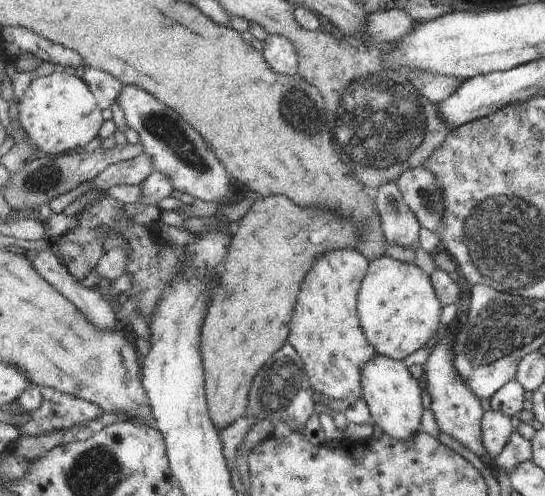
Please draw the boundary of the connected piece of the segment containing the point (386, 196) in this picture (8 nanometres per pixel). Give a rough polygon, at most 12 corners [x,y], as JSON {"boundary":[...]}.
{"boundary":[[397,182],[374,191],[390,246],[416,249],[421,223]]}

